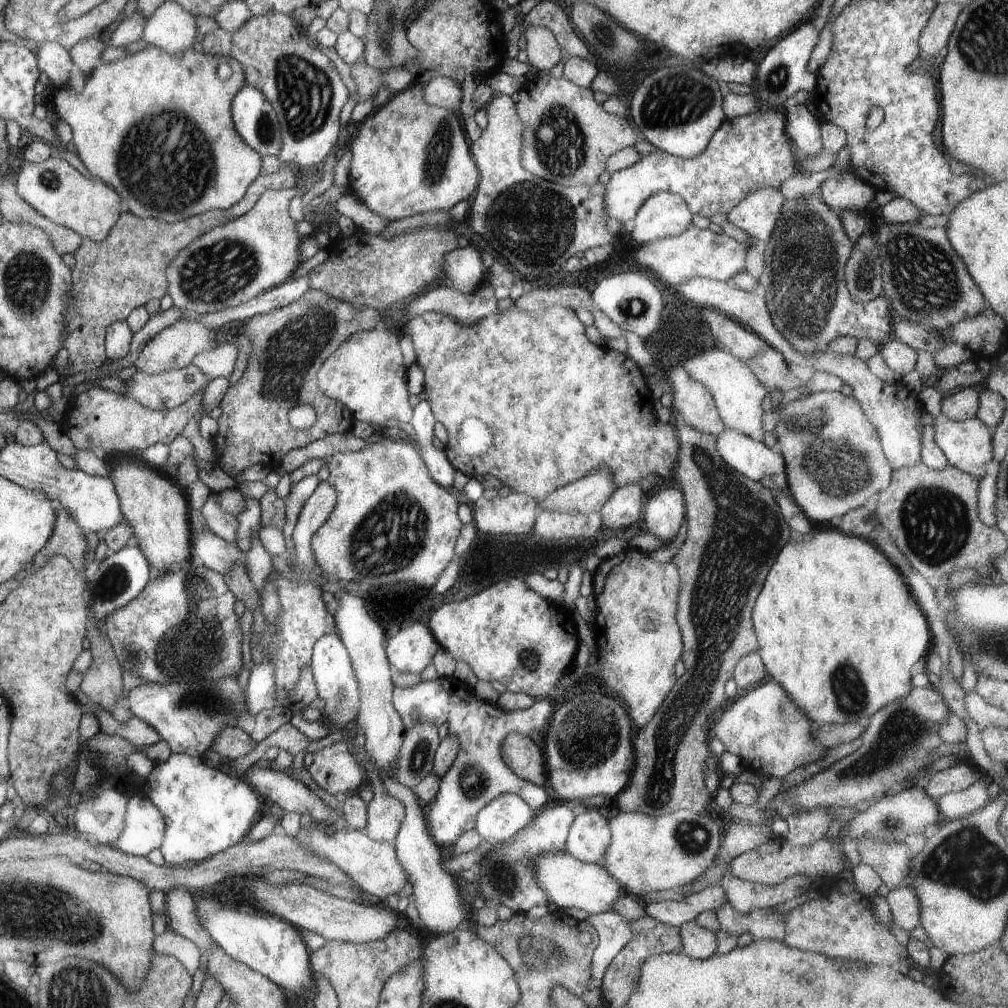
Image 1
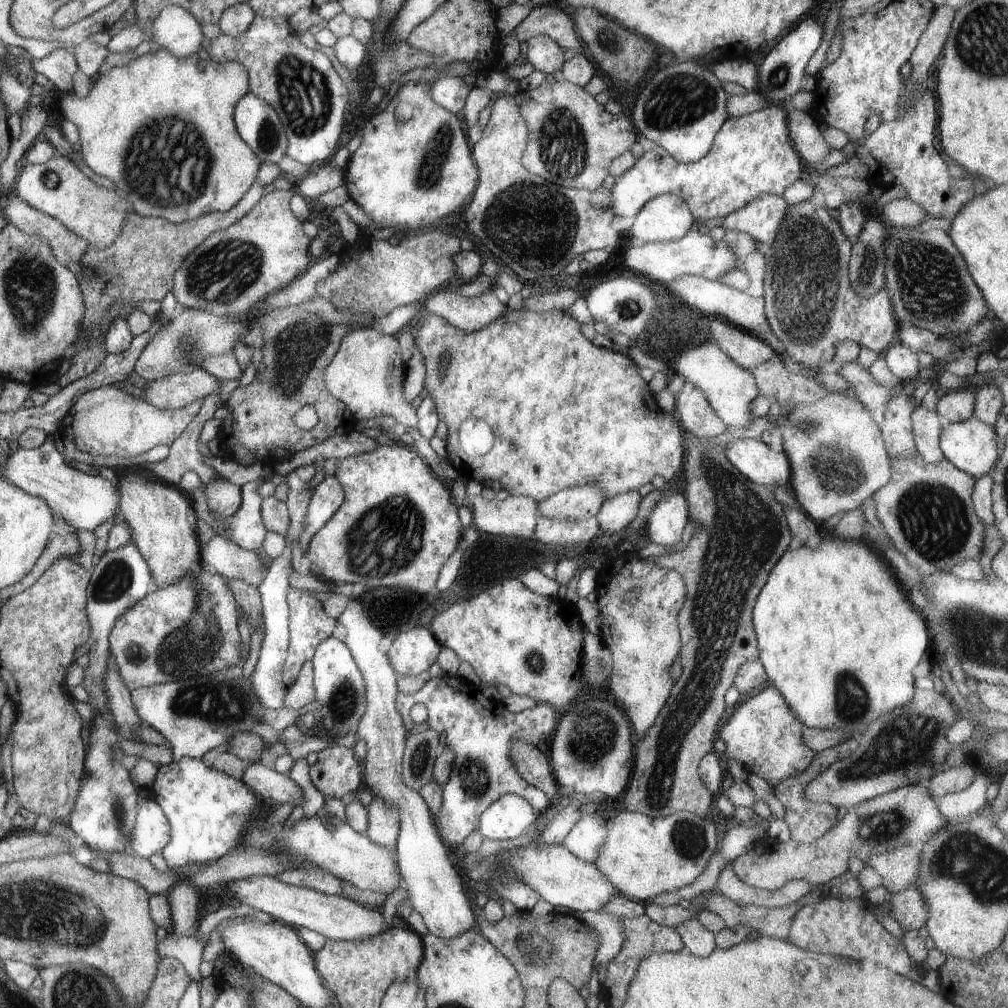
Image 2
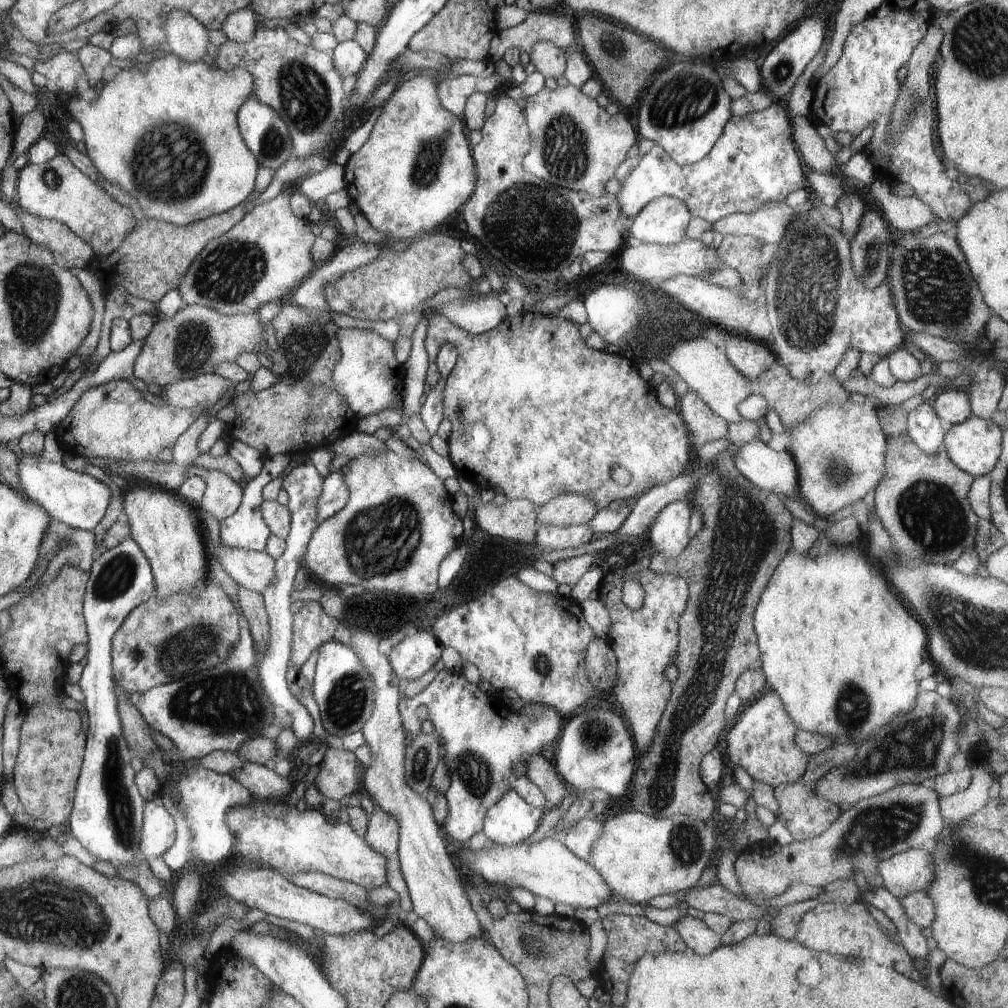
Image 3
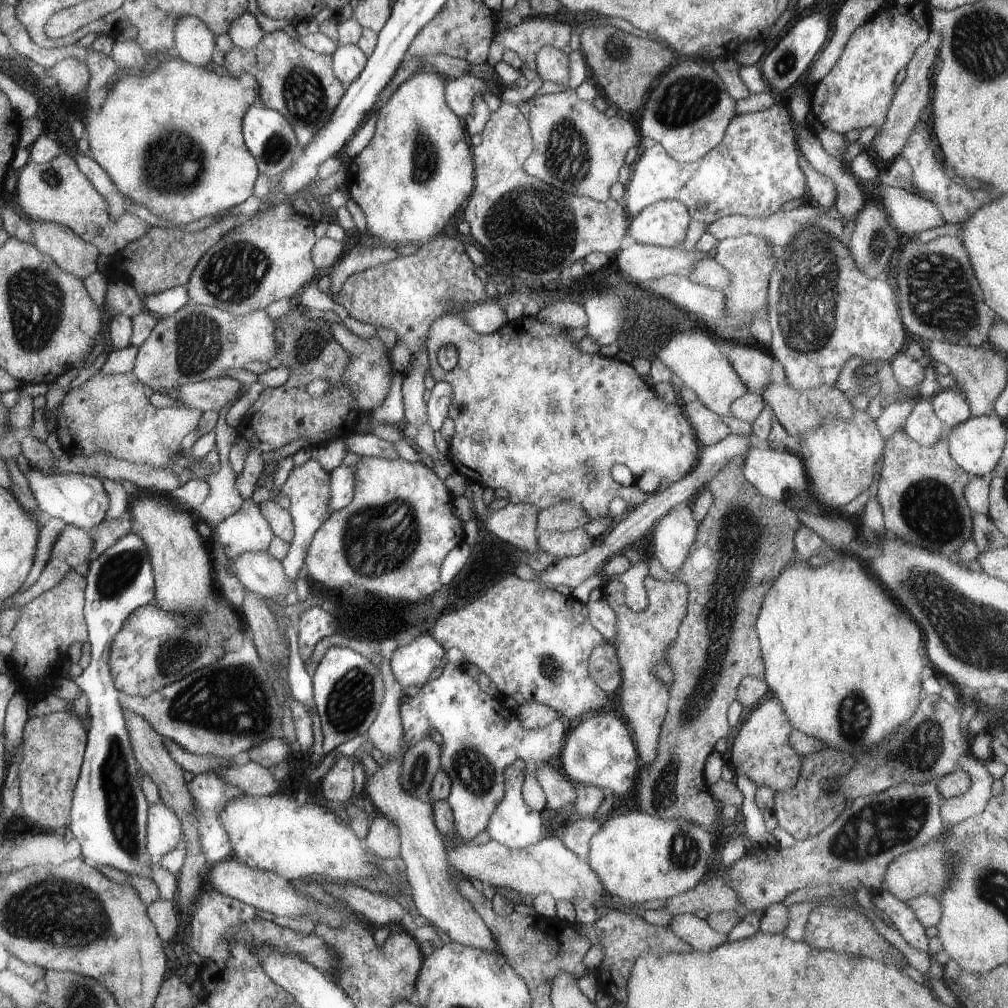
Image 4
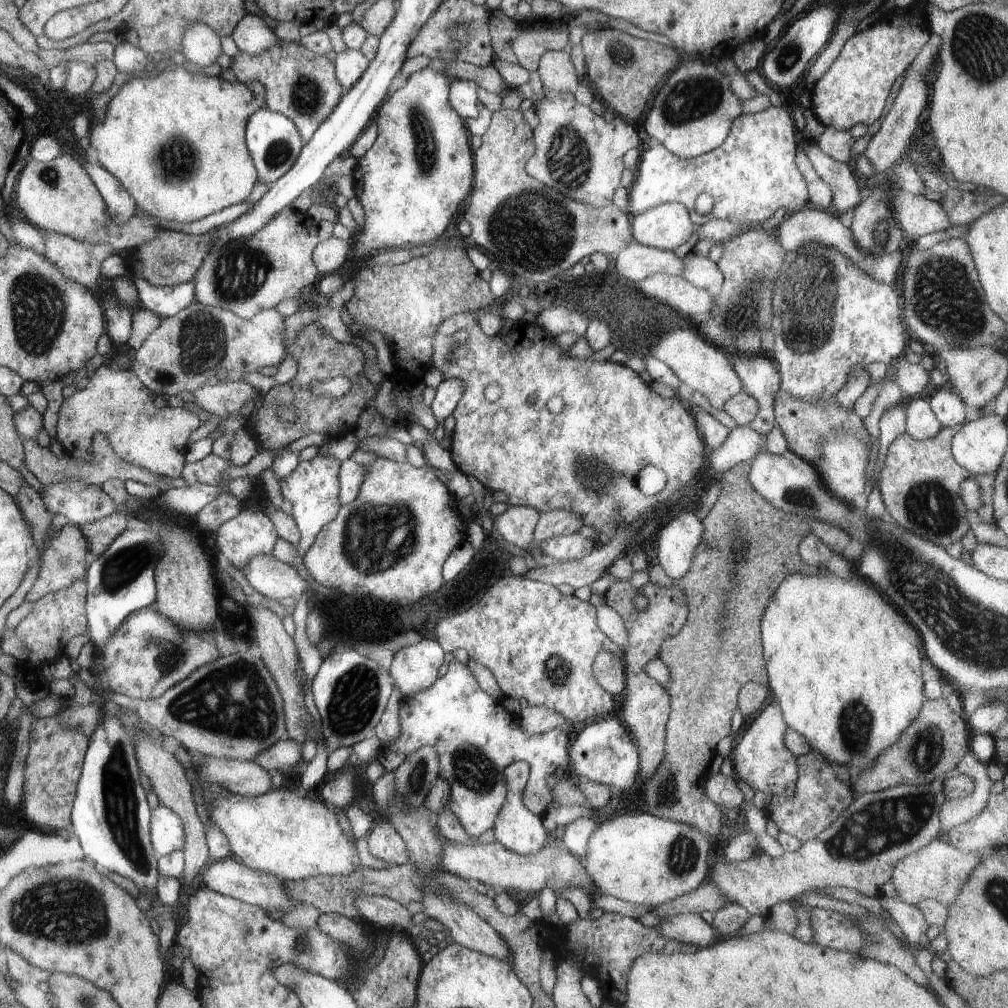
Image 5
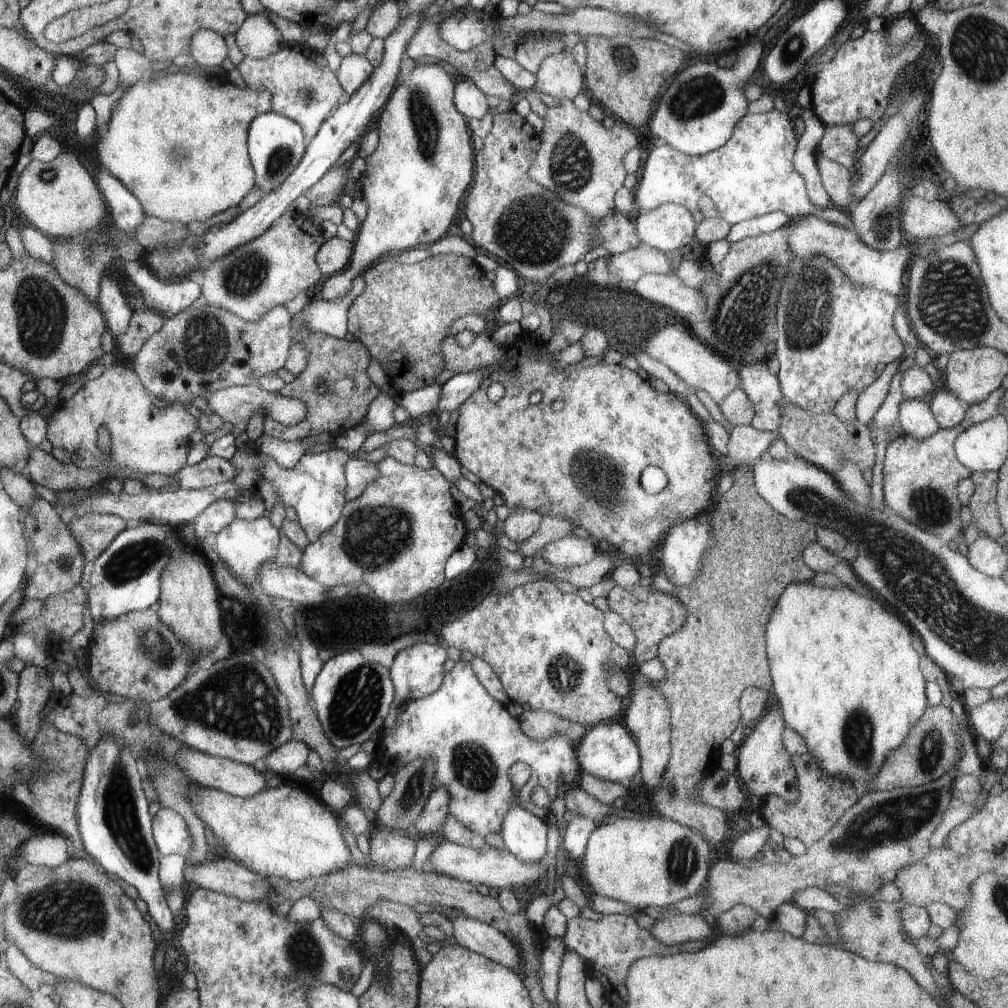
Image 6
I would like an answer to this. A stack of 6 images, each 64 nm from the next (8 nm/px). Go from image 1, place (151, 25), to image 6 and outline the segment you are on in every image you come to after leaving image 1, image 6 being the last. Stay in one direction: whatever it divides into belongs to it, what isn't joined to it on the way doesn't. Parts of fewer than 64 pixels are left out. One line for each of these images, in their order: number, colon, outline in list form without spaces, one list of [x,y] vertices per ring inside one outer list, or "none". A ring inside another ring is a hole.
2: [[[167,6],[153,22],[151,42],[157,42],[159,48],[171,52],[173,56],[191,58],[203,40],[197,22],[199,20],[191,12],[177,6]]]
3: [[[171,12],[165,20],[165,32],[167,52],[189,64],[201,62],[207,48],[207,30],[195,16],[187,12]]]
4: [[[189,16],[179,18],[175,26],[175,46],[173,46],[173,50],[177,50],[179,54],[179,60],[203,68],[203,64],[211,60],[213,48],[217,46],[207,24],[203,24],[199,18]]]
5: [[[191,24],[183,34],[181,52],[187,56],[189,62],[209,68],[209,64],[213,64],[221,52],[221,44],[217,36],[219,34],[205,24]]]
6: [[[197,30],[191,38],[191,54],[201,68],[217,68],[227,58],[227,46],[221,34],[211,30]]]

